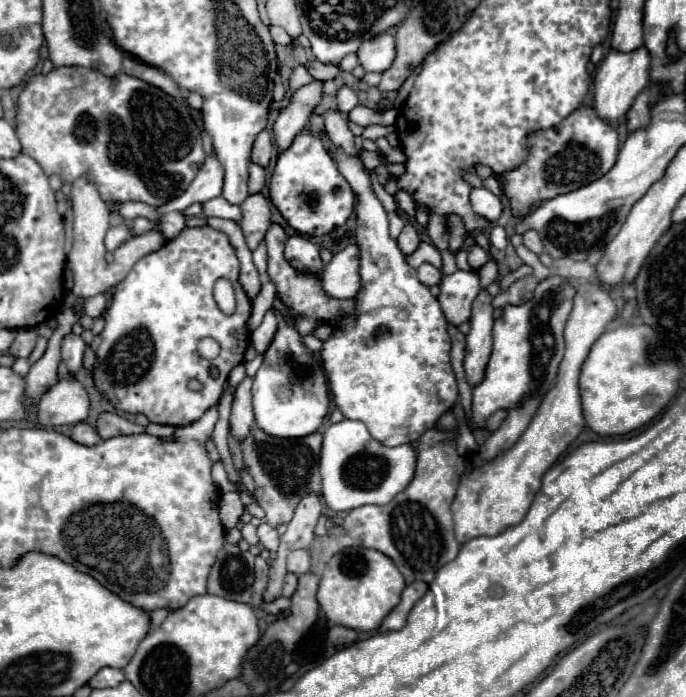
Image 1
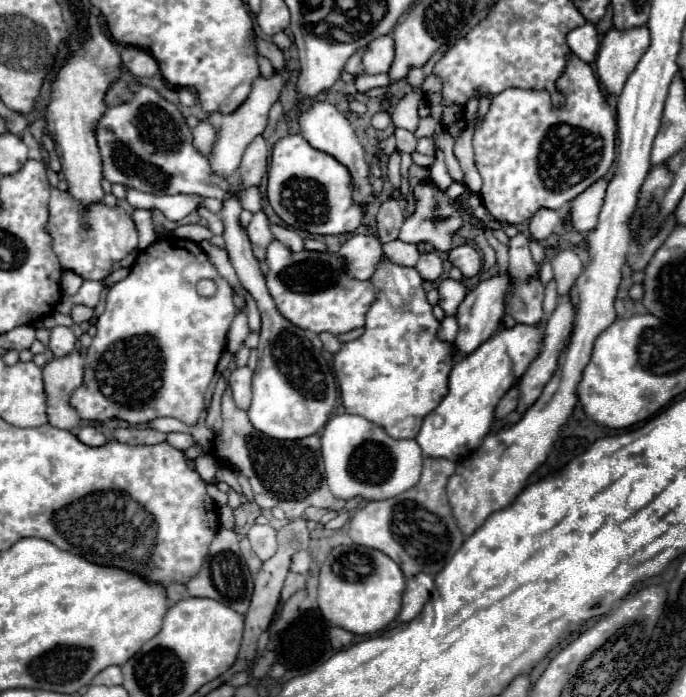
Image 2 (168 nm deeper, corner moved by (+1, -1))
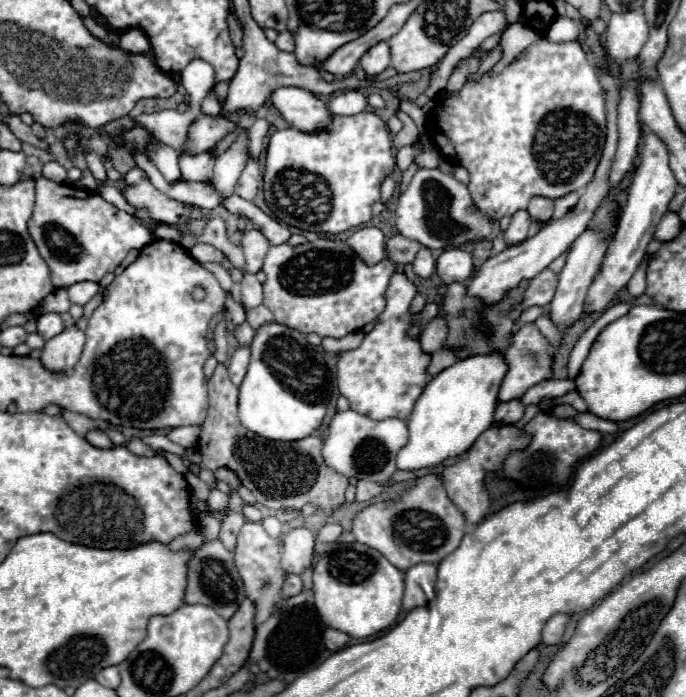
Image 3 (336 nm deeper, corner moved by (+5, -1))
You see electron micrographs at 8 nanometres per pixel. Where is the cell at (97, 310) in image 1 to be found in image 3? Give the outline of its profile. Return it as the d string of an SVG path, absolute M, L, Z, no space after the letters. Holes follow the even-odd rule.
M78 282L78 284L72 284L68 288L68 298L72 304L80 304L84 306L86 302L92 300L92 296L100 290L100 286L96 282Z

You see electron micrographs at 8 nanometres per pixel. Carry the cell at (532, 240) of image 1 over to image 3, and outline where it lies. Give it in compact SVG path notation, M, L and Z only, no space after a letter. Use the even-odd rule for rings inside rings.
M540 196L530 200L530 204L528 204L528 214L532 216L532 220L542 222L542 224L550 222L552 210L554 210L554 202L546 200L546 198L540 198Z

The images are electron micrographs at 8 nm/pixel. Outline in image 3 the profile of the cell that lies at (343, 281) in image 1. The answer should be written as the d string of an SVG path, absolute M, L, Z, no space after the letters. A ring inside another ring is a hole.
M360 228L356 230L348 240L346 244L364 260L364 264L368 266L374 266L378 264L380 260L386 258L384 254L384 244L386 244L386 236L382 234L380 228Z

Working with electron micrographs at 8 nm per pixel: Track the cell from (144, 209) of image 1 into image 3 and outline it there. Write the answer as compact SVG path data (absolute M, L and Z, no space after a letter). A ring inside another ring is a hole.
M90 152L90 154L88 154L88 166L90 166L90 172L92 172L92 176L98 180L98 184L104 184L104 182L108 182L106 168L104 168L104 164L98 160L98 156L96 156L94 152Z

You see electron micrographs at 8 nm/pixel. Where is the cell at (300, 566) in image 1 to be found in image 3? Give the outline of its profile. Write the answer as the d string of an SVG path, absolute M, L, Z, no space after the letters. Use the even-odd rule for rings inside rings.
M298 528L288 532L282 538L284 554L282 554L282 570L290 574L302 574L302 570L310 564L314 552L314 534L306 528Z

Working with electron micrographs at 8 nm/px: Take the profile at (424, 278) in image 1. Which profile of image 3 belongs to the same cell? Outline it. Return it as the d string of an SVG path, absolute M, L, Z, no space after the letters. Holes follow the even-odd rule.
M422 248L422 250L416 254L416 258L414 258L414 262L412 262L412 270L414 270L420 278L430 278L430 276L434 274L434 270L436 270L436 260L434 260L434 254L432 254L430 248Z

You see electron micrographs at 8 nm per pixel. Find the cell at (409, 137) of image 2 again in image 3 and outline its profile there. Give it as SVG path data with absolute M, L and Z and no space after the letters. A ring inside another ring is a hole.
M404 146L404 148L400 148L398 154L396 154L396 164L398 164L398 168L404 172L404 170L412 164L414 156L416 156L414 146Z

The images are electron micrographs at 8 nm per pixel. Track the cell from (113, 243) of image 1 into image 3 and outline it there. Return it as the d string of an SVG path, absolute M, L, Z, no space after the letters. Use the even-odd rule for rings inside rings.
M36 178L36 204L28 224L42 258L50 266L52 284L68 288L76 282L100 282L108 272L136 248L142 250L152 242L152 232L134 216L108 204L98 192L84 192L70 184L56 184L48 178Z

